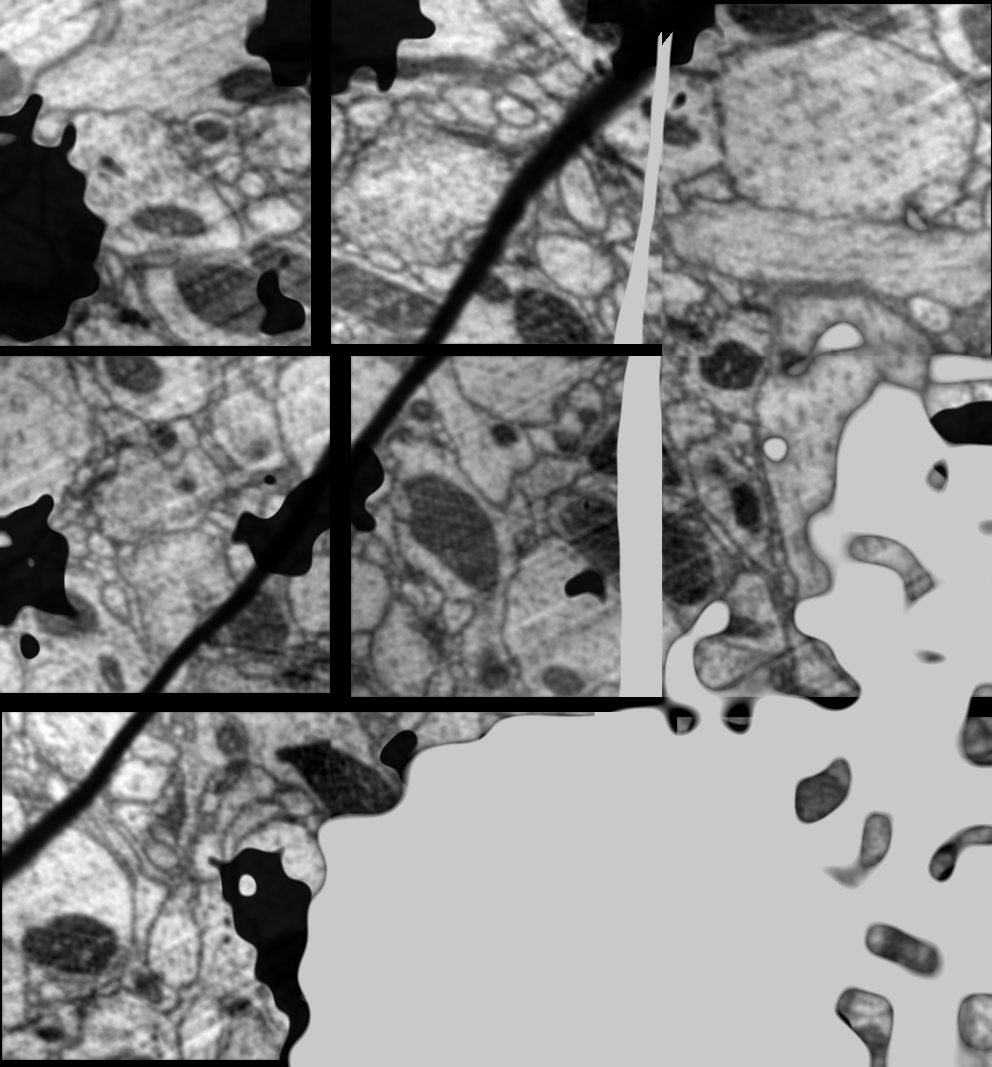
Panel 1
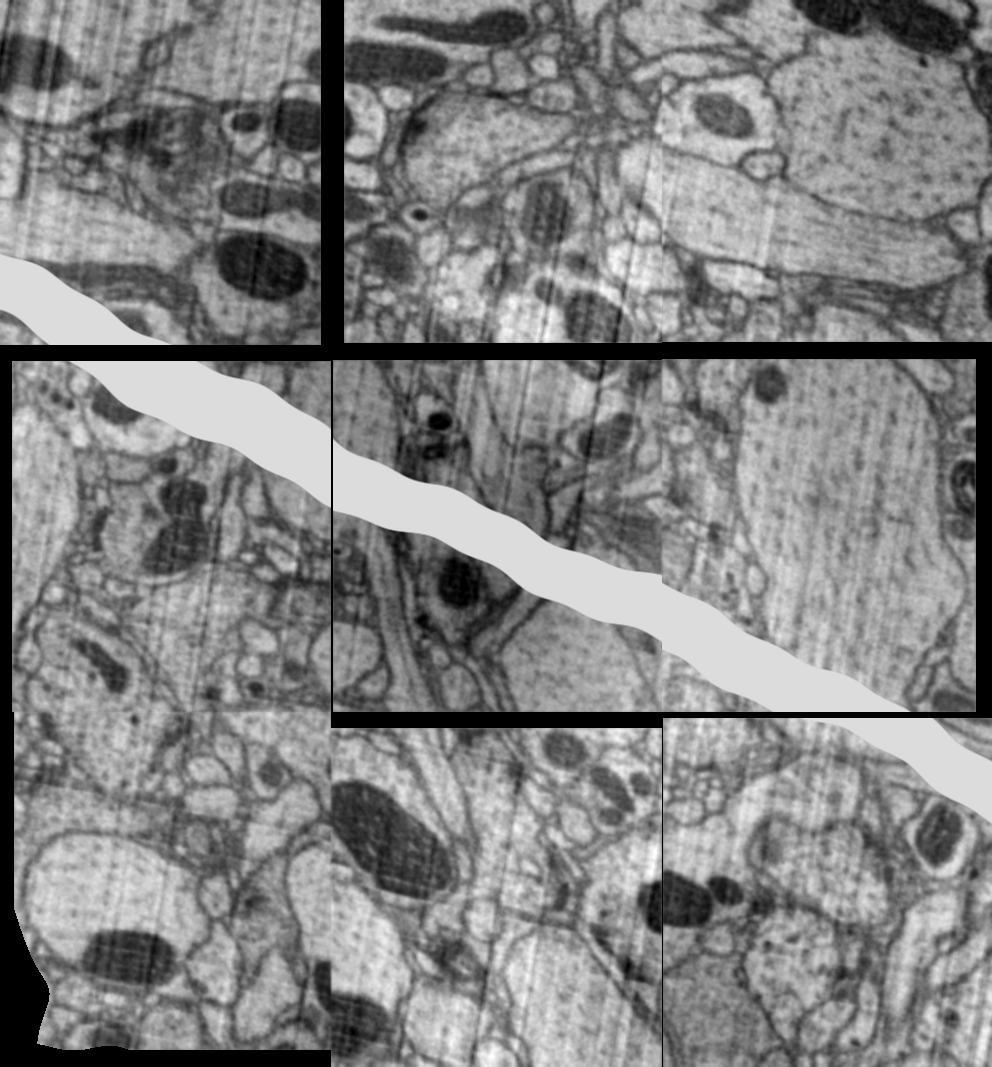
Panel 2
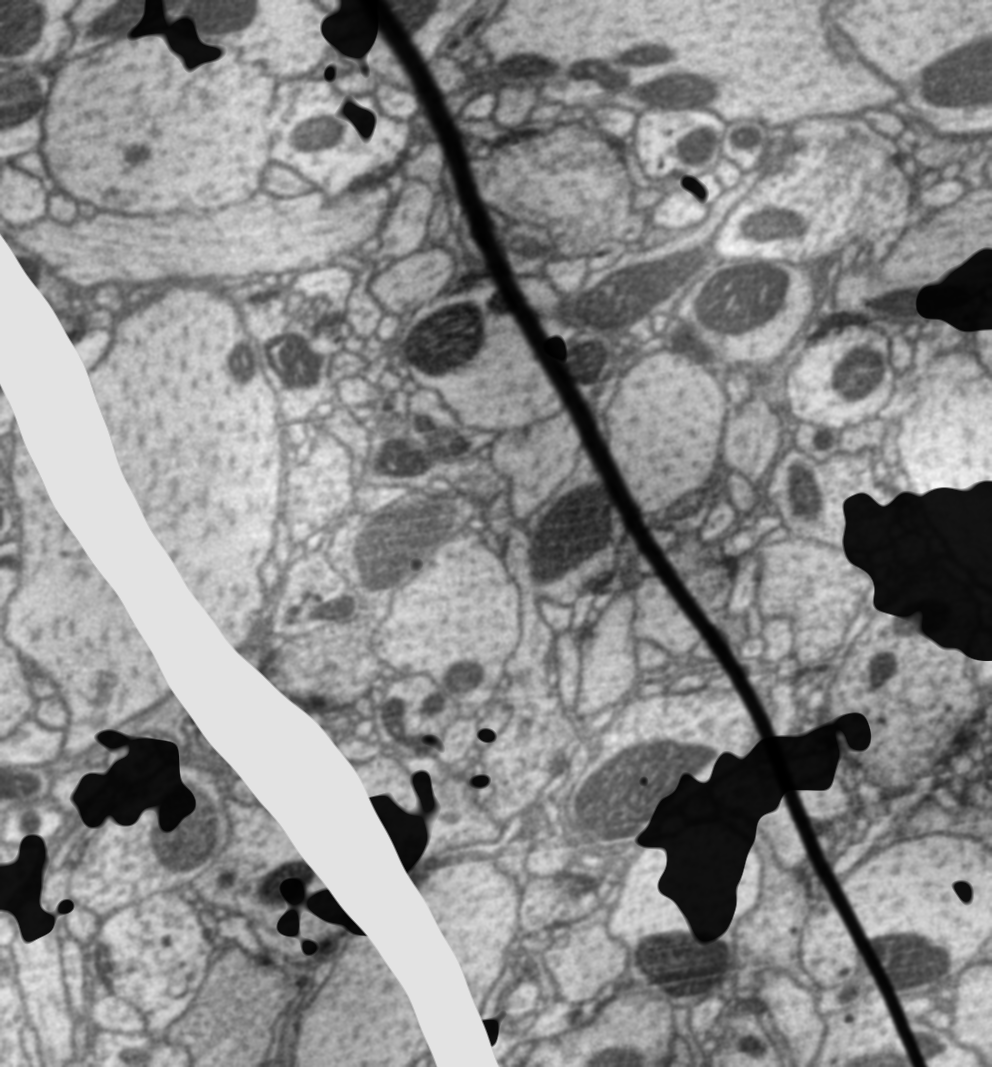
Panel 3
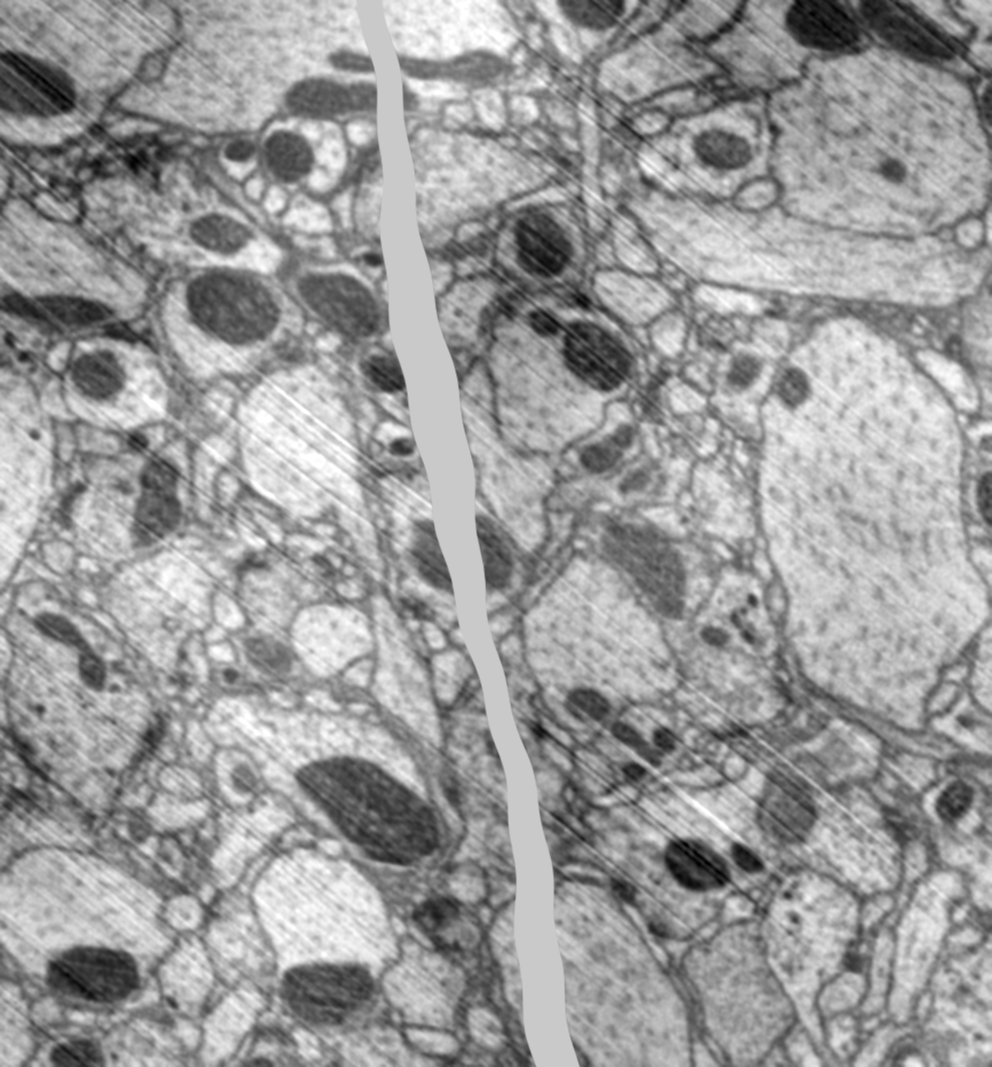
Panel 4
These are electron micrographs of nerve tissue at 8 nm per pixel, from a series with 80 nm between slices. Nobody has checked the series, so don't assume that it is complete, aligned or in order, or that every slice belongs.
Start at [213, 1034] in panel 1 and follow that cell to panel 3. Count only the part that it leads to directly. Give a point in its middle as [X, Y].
[792, 1006]

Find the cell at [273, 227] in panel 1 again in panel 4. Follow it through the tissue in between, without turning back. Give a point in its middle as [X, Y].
[312, 217]

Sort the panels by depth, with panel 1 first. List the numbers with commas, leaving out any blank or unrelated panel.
1, 3, 4, 2

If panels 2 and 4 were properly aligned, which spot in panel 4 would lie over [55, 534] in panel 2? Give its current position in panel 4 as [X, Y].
[27, 508]

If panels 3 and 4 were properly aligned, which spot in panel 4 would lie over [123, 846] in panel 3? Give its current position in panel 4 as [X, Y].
[849, 825]

